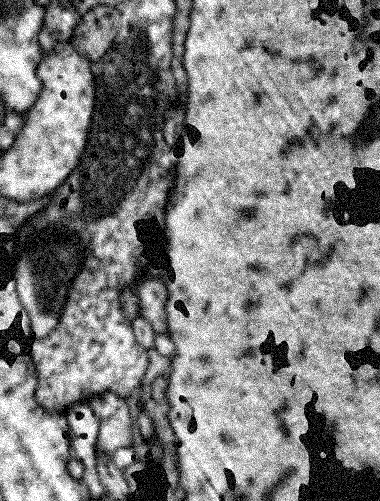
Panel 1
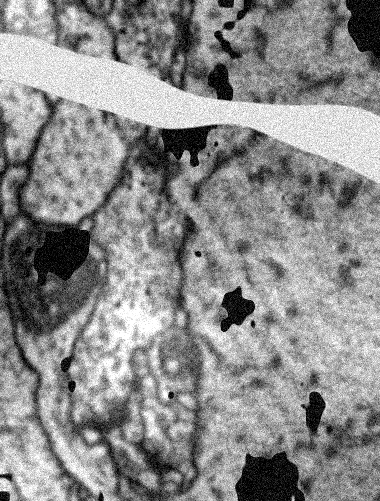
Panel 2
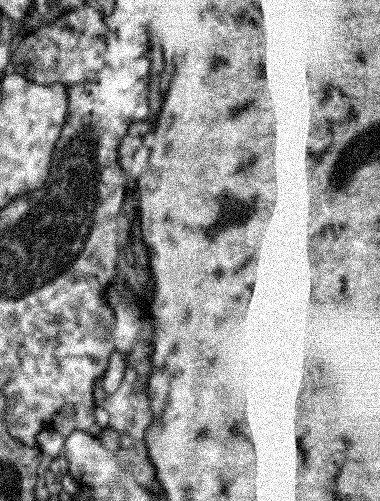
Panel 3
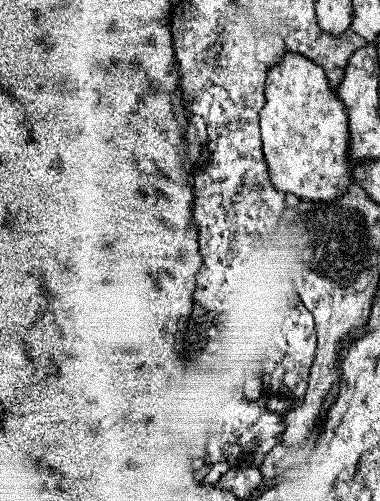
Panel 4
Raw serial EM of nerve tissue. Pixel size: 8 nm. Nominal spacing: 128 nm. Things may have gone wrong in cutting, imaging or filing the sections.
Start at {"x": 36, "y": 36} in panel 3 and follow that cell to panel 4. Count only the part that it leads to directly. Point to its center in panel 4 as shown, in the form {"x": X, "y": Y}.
{"x": 269, "y": 48}

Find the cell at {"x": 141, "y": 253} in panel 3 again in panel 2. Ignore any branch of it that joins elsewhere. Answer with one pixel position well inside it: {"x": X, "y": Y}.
{"x": 174, "y": 361}

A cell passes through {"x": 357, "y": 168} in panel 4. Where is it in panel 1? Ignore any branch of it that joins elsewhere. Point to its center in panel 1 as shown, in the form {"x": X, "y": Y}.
{"x": 13, "y": 122}

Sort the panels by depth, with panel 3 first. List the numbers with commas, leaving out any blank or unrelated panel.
3, 1, 2, 4

